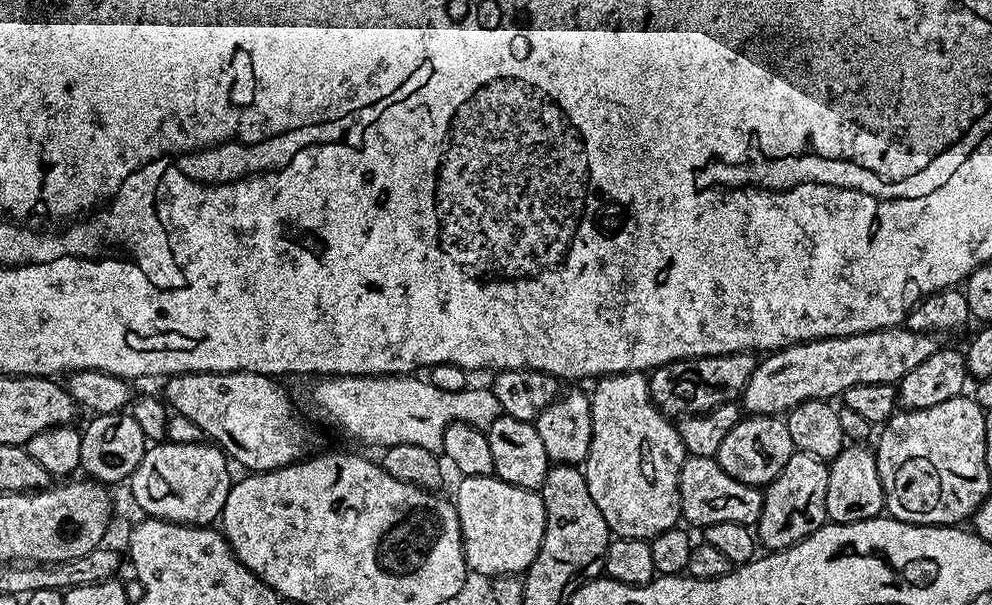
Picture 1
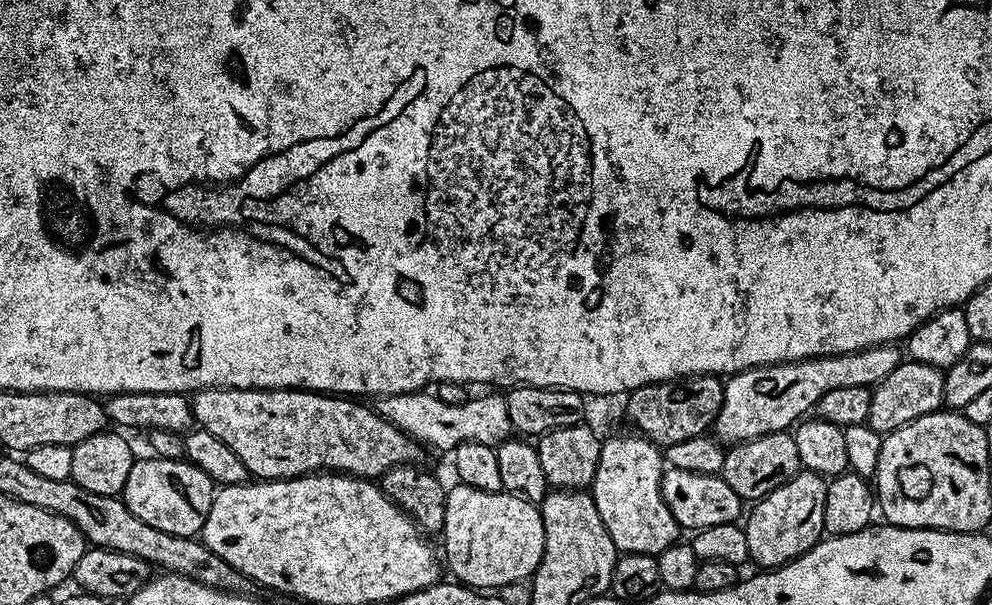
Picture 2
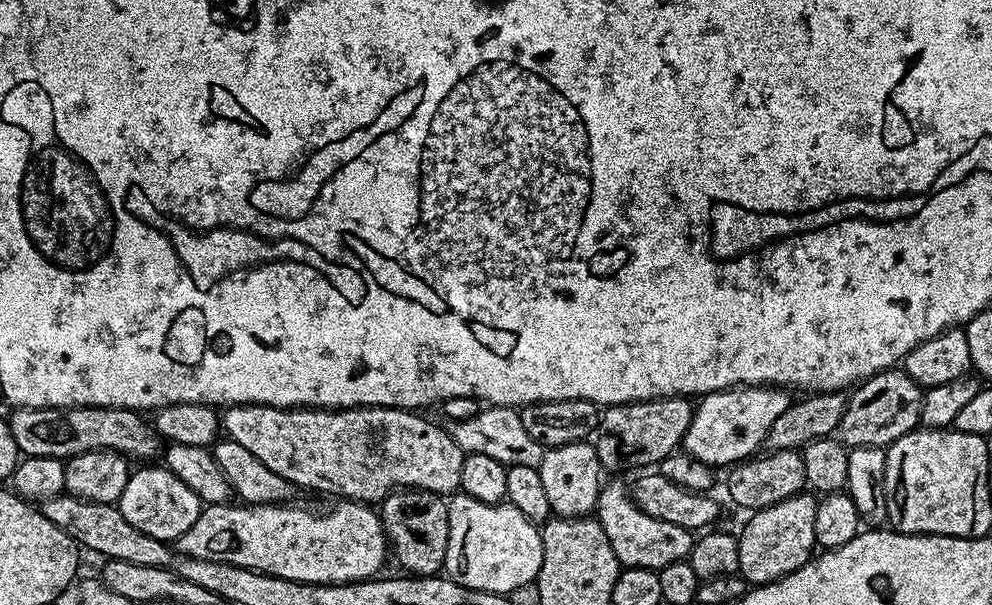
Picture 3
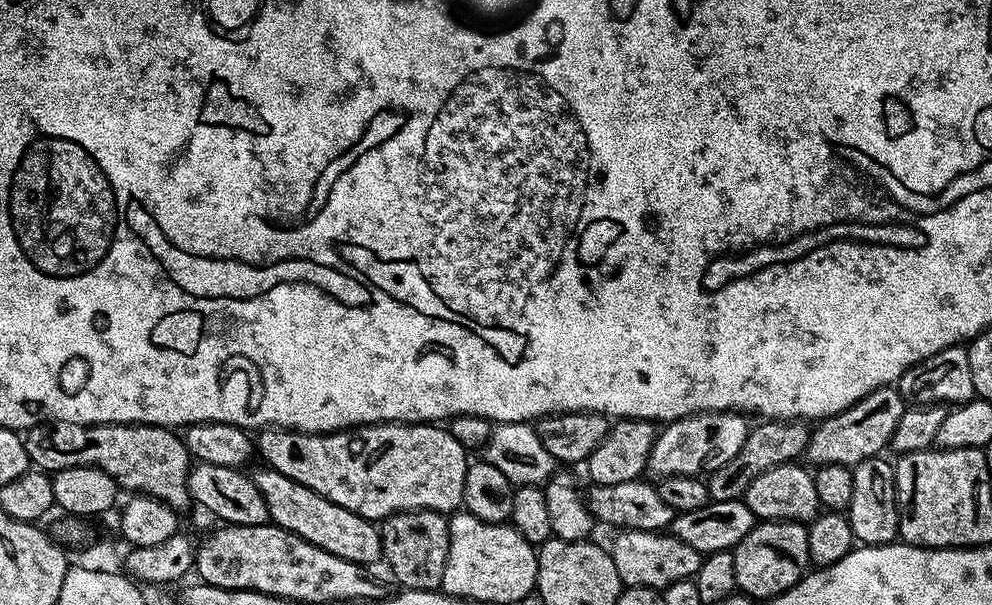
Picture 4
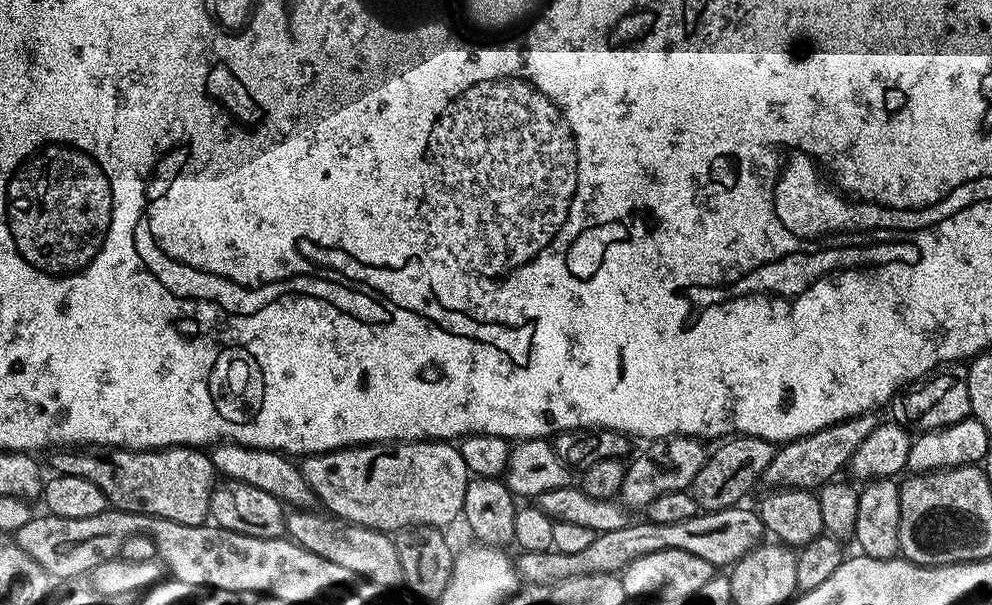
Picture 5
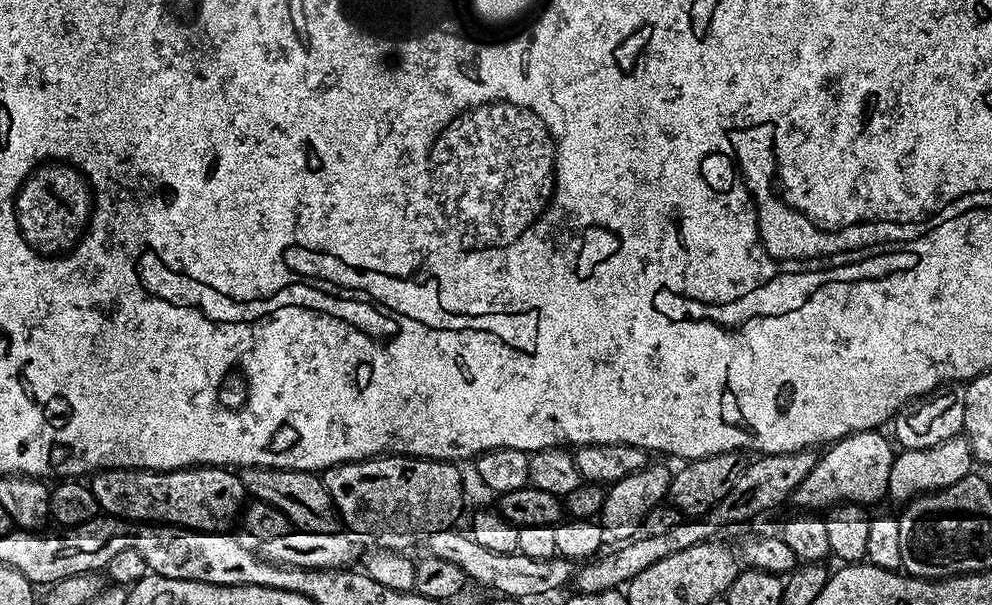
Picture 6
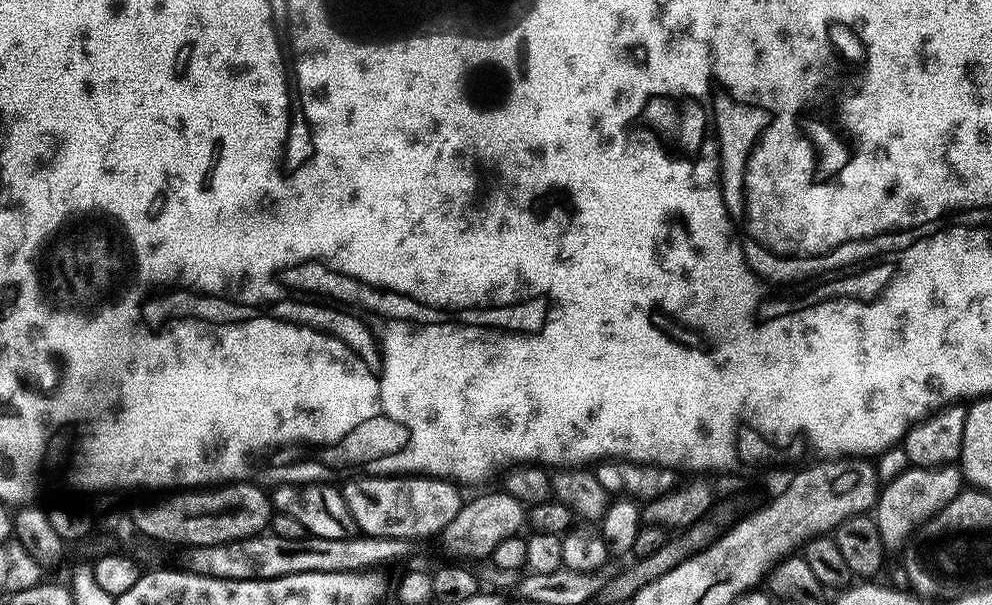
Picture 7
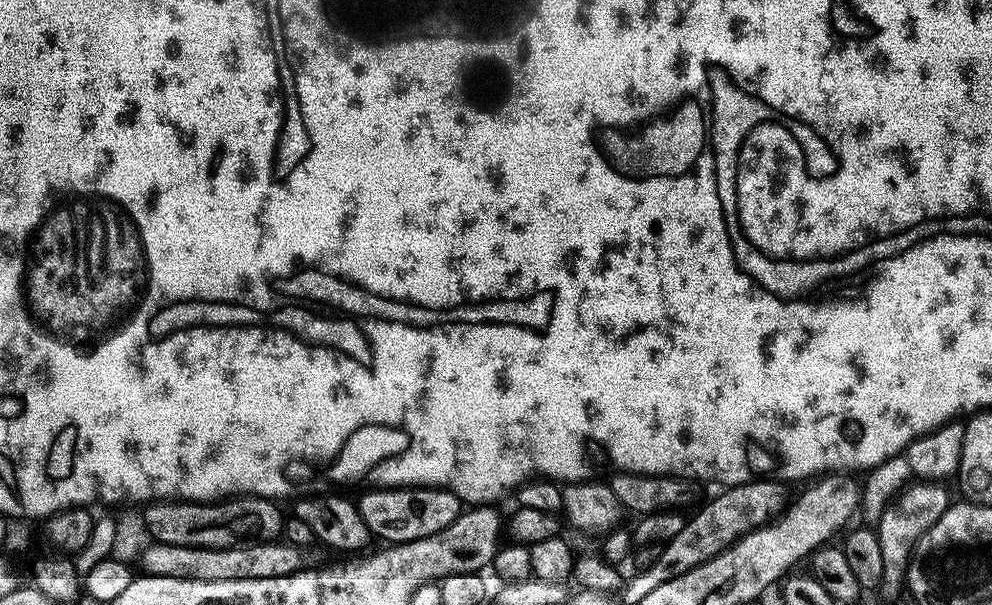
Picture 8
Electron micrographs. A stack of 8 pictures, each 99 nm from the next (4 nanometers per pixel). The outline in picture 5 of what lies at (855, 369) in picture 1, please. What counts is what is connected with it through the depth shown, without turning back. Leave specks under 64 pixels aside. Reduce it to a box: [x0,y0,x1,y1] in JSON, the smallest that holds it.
[619,436,710,510]

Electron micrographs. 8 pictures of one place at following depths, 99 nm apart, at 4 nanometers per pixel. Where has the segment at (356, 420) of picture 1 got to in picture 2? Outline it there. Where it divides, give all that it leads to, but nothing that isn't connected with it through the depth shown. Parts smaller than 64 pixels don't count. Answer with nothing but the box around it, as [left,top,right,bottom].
[378,391,513,450]

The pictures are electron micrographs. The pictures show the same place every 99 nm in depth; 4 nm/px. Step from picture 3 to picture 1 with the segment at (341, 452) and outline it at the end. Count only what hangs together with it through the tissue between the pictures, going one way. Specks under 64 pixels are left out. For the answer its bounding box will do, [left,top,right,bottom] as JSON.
[163,372,309,473]

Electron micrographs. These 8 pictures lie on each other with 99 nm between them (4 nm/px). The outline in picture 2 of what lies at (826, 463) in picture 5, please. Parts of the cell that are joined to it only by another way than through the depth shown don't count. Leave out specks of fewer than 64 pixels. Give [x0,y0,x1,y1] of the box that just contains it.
[866,358,945,434]

